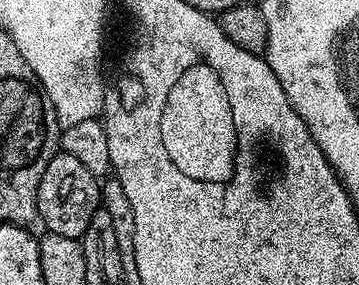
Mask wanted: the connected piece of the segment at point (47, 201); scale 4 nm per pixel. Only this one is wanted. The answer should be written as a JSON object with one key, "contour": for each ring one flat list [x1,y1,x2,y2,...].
{"contour":[[63,150,57,151,42,174,42,182,38,182,36,215,39,223,44,223,43,227,49,232,62,234,62,238,80,240,86,234,86,226,90,226,90,218,94,218,101,204,102,184,98,177,90,174,90,170,86,170,78,158]]}

